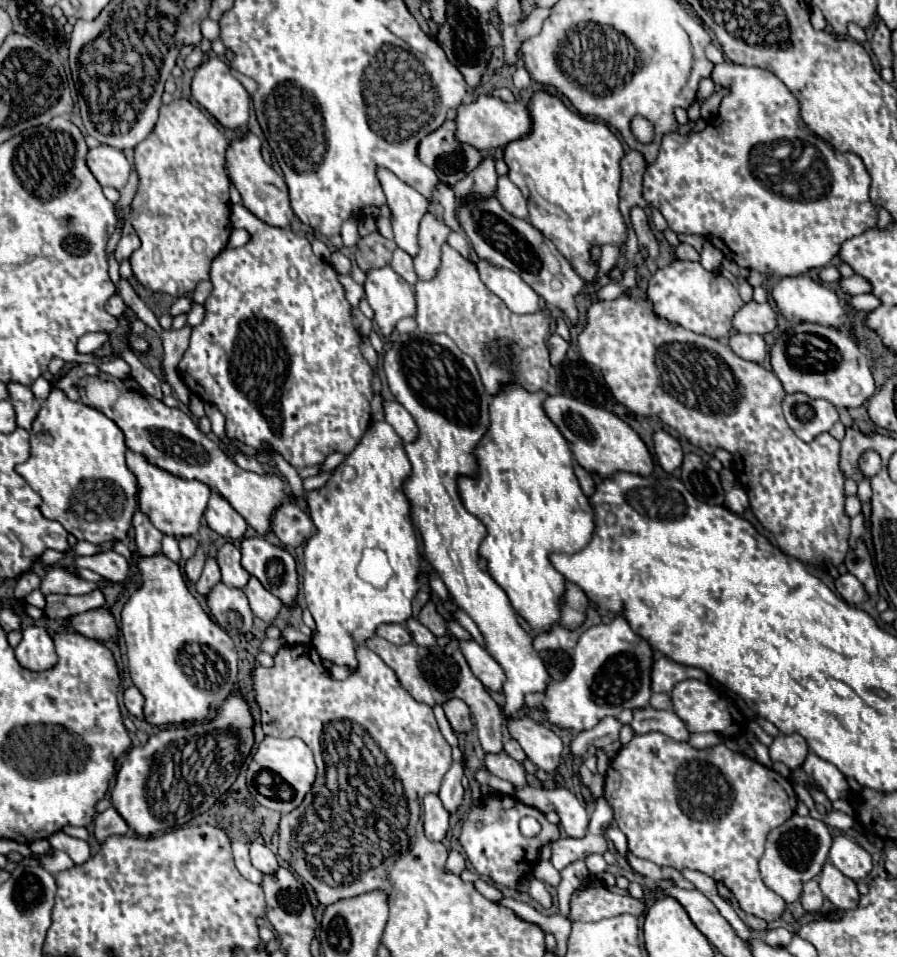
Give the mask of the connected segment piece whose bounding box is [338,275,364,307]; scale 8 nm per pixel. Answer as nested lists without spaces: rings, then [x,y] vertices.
[[[338,275],[338,281],[342,283],[342,287],[344,287],[344,291],[346,291],[348,303],[350,303],[352,307],[358,307],[360,299],[364,297],[364,287],[358,285],[350,275]]]

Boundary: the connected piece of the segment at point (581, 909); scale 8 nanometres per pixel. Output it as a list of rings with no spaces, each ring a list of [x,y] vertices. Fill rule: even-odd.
[[[584,889],[574,891],[570,901],[570,917],[572,921],[600,921],[606,917],[616,917],[622,913],[630,913],[638,917],[644,911],[642,899],[632,899],[610,893],[608,889]]]

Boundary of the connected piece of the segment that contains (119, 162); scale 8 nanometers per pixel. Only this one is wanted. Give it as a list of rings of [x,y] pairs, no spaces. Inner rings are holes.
[[[108,145],[90,149],[86,161],[102,187],[114,187],[120,191],[128,183],[132,167],[120,149]]]

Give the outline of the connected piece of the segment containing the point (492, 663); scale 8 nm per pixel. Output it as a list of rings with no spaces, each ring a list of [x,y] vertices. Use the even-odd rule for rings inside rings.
[[[458,639],[458,645],[472,673],[482,681],[482,685],[492,691],[502,691],[502,683],[506,681],[506,675],[502,667],[498,667],[496,659],[486,649],[482,649],[474,639],[468,639],[468,641]]]

